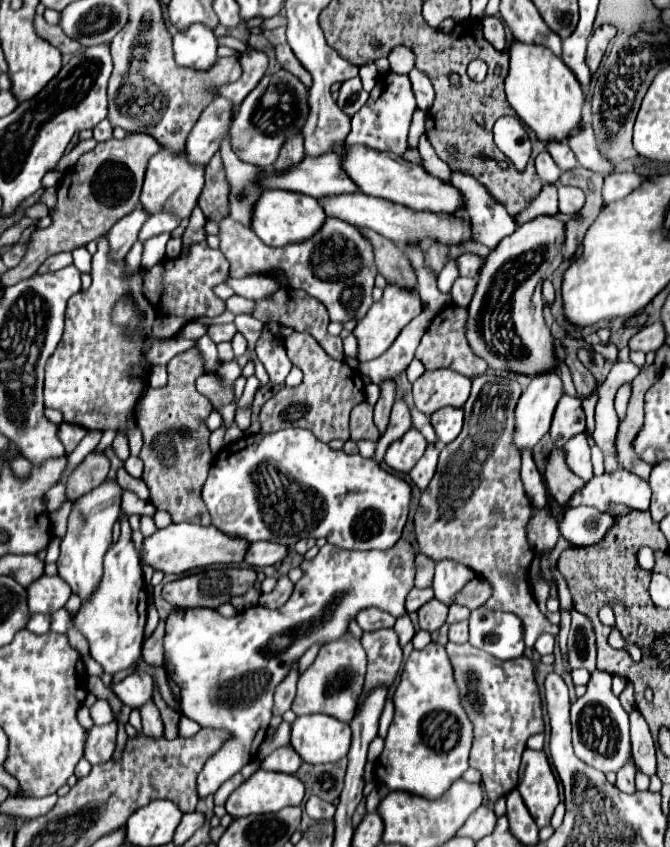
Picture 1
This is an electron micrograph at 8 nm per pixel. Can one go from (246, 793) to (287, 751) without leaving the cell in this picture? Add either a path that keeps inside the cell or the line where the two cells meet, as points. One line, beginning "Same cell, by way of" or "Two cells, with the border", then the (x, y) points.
Two cells, with the border (260, 767), (263, 768), (263, 770), (273, 772), (284, 772), (285, 774), (295, 775)

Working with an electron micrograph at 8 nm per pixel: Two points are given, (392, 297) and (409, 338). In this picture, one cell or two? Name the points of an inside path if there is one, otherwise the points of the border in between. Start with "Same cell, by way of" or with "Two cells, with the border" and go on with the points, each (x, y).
Two cells, with the border (360, 363), (374, 360), (381, 356), (381, 354), (384, 354), (391, 347), (391, 344), (395, 342), (401, 330), (411, 320), (419, 316), (424, 309)

